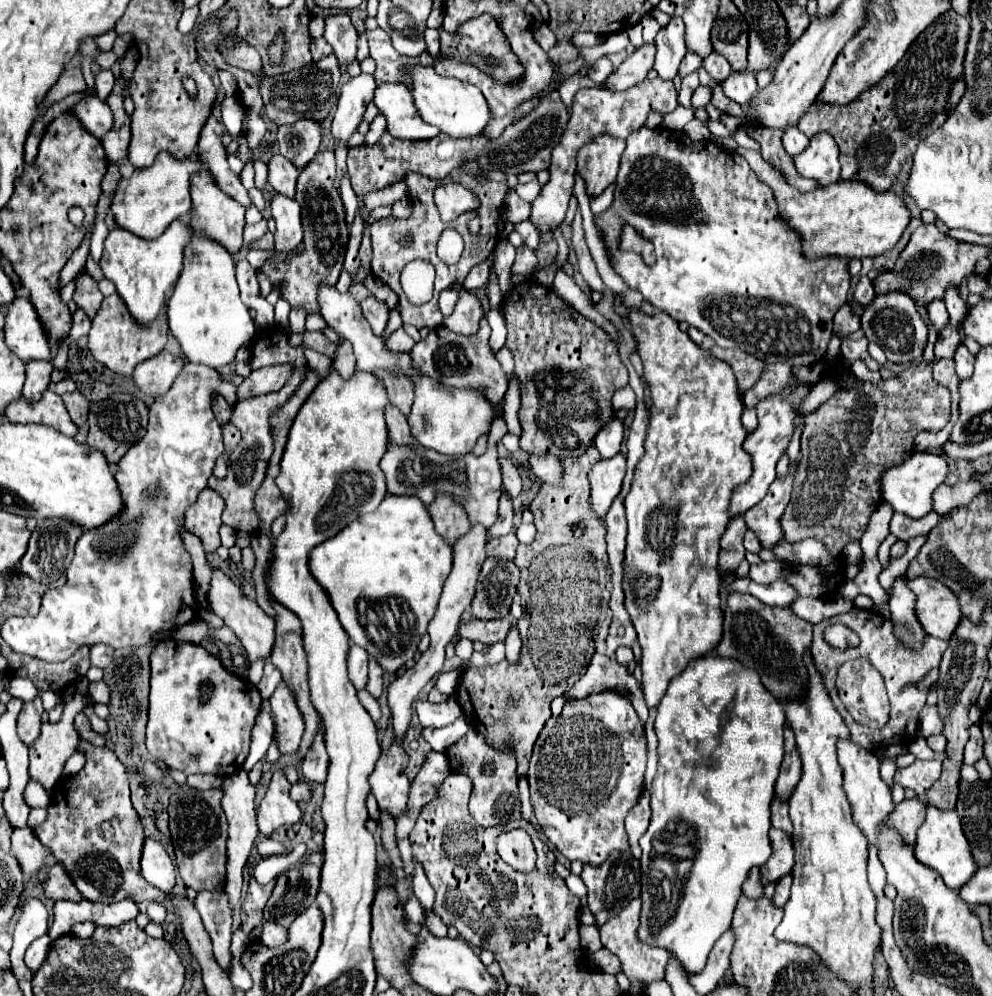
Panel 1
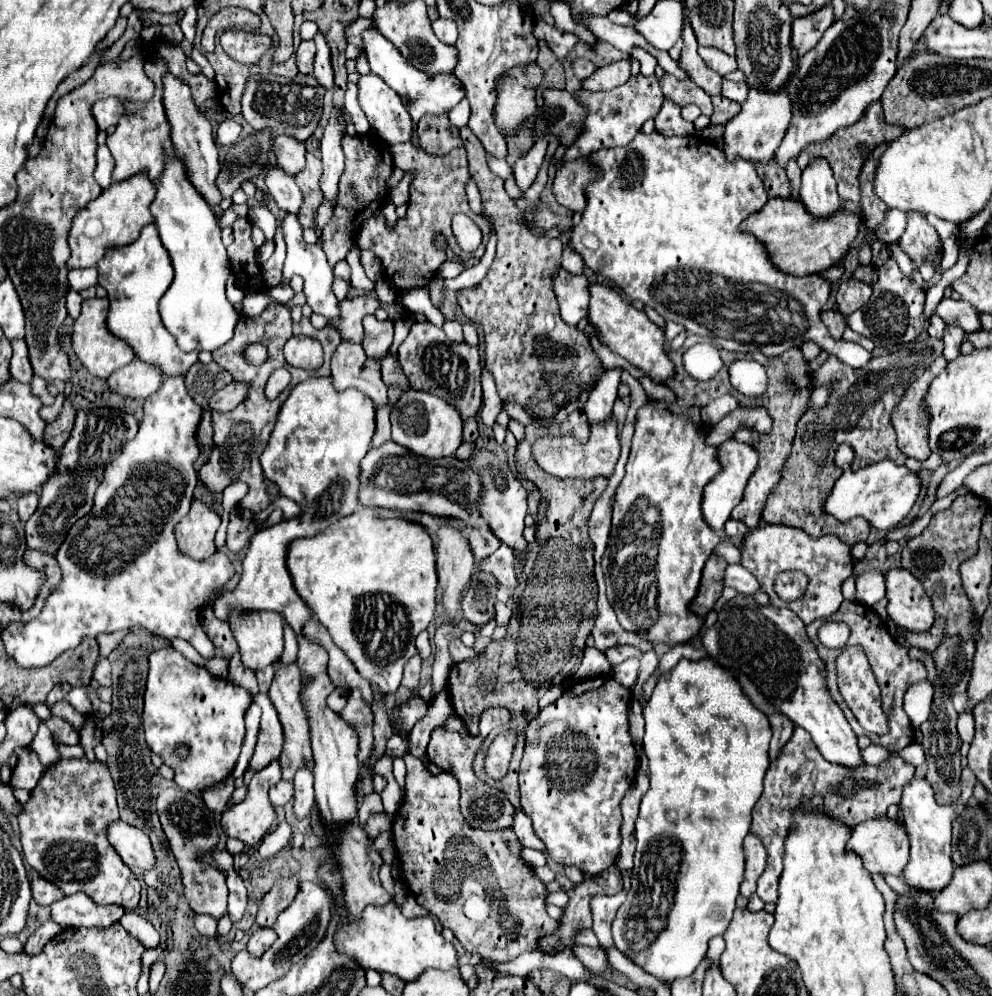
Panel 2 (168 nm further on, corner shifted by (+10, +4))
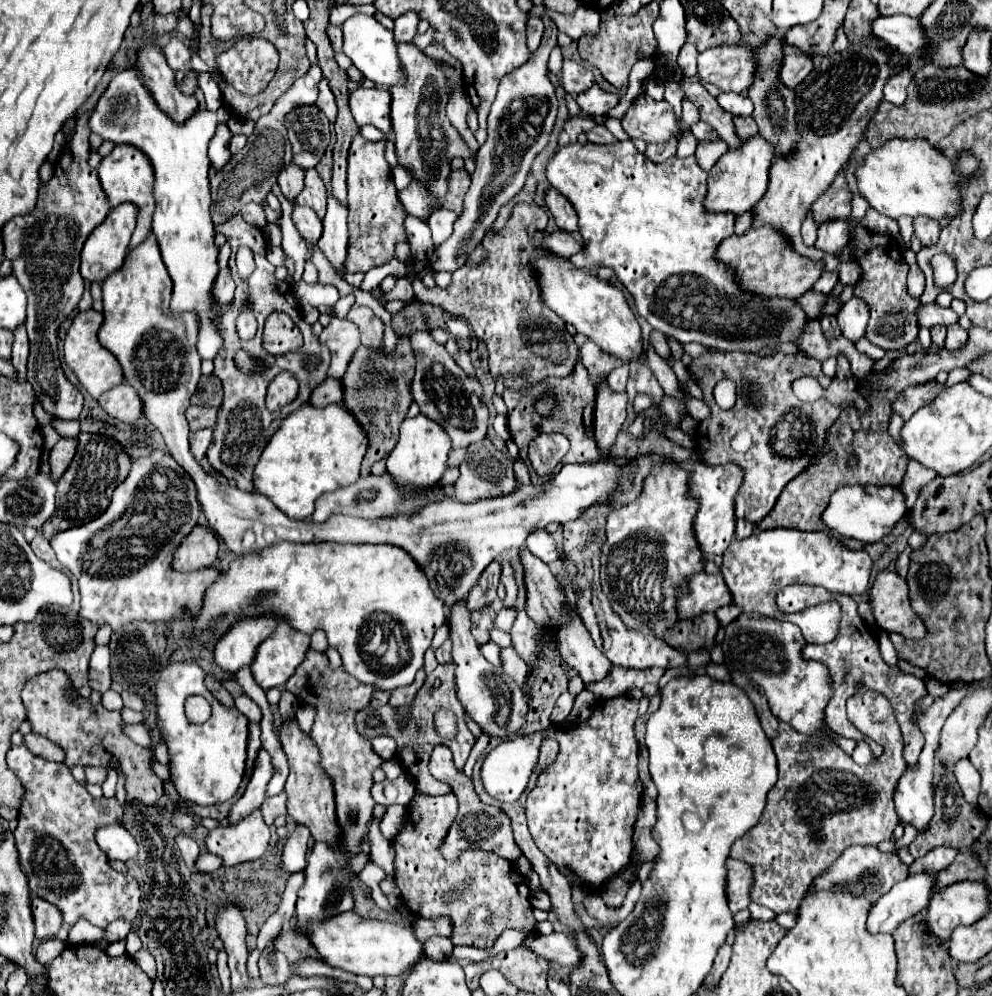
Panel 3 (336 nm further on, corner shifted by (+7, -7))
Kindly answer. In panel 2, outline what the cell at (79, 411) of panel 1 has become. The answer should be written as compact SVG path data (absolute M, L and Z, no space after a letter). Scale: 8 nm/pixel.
M66 400L64 406L62 406L60 416L46 428L44 440L48 440L48 444L50 444L56 452L60 452L62 446L66 444L66 440L68 440L72 428L74 428L74 418L76 418L76 408L72 406L70 400Z

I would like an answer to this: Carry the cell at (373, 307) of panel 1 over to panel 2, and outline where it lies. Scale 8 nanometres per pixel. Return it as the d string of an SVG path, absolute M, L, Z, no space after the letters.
M348 296L346 300L340 302L340 310L342 316L340 320L332 322L344 340L352 340L352 342L362 342L364 340L364 328L362 328L362 318L366 314L374 314L374 310L378 308L378 300L374 296Z

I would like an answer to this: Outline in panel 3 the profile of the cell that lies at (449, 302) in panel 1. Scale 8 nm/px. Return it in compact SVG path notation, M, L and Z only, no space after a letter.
M460 349L455 357L457 364L465 371L468 377L476 378L476 371L469 357L469 352Z

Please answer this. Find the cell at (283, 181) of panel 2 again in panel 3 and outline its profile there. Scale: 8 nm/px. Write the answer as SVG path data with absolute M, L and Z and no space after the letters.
M293 207L293 223L307 243L315 245L319 241L323 225L315 211L311 211L309 207Z

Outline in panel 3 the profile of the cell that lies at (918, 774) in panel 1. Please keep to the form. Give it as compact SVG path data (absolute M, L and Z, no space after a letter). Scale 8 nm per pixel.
M863 691L849 699L847 715L849 721L861 733L867 733L867 737L883 745L883 755L861 767L839 745L827 739L811 739L811 735L799 735L799 731L795 731L789 723L779 723L779 735L771 739L779 761L779 781L767 795L767 807L759 823L749 829L749 835L745 833L731 847L731 857L745 861L753 869L751 901L773 909L775 915L797 911L811 879L819 875L825 867L829 867L847 847L879 845L881 841L891 839L893 829L899 825L899 817L893 805L893 793L899 777L907 769L907 763L903 758L904 742L901 729L891 711L891 703L885 695L879 695L875 691Z

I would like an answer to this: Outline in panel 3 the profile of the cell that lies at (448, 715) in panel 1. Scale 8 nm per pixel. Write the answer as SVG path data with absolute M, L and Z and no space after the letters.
M283 541L283 543L277 543L277 545L265 547L263 551L255 551L255 553L249 553L249 555L243 555L243 557L237 557L235 561L231 561L229 569L225 573L221 573L219 579L211 587L207 587L205 597L203 597L203 605L195 613L195 617L191 621L191 639L195 639L201 647L207 647L207 643L217 643L225 635L225 631L229 631L237 621L247 619L247 617L263 617L263 615L279 617L279 619L287 621L291 629L301 631L305 635L311 635L317 629L325 631L325 635L329 639L329 645L337 647L337 651L343 657L343 667L351 675L355 675L363 683L373 685L375 689L389 691L389 689L397 689L397 687L405 687L405 685L413 683L415 673L423 667L423 655L429 649L435 631L445 621L445 607L443 607L443 601L433 595L433 591L431 591L423 571L419 569L419 565L399 547L393 547L393 545L341 545L341 543L307 543L307 545L303 545L303 543Z

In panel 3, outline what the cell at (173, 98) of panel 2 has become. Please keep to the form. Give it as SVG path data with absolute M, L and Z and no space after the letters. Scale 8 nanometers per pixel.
M147 43L137 53L135 63L143 75L147 89L155 95L159 107L175 121L185 121L197 109L197 99L181 95L175 83L175 71L163 59L163 49L157 43Z

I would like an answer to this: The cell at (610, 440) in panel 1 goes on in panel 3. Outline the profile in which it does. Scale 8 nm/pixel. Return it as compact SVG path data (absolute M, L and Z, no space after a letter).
M623 363L621 367L613 369L607 377L607 383L611 385L613 391L625 391L625 385L627 385L627 379L629 379L629 363Z

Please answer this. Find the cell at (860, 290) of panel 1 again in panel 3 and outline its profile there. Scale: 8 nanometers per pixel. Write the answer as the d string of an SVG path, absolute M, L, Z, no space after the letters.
M853 297L843 305L843 309L837 315L837 321L839 321L839 327L843 331L843 337L857 343L859 339L865 337L865 329L867 329L867 321L869 321L869 309L861 299Z

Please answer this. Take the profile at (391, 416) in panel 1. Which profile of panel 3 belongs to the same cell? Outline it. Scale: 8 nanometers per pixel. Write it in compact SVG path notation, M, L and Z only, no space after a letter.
M327 379L325 383L321 383L309 399L309 405L313 407L325 407L331 403L339 403L343 399L343 387L339 379Z

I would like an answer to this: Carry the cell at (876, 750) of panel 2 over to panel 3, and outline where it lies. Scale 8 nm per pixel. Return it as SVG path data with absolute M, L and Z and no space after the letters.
M859 743L855 749L853 749L853 761L859 763L859 765L867 765L873 761L873 753L871 749L865 745L865 743Z

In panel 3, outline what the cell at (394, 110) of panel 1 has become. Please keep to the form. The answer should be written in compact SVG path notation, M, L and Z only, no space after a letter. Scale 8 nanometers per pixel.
M359 87L349 93L349 107L357 125L375 125L383 133L391 133L391 119L389 119L389 105L391 93L381 87Z

